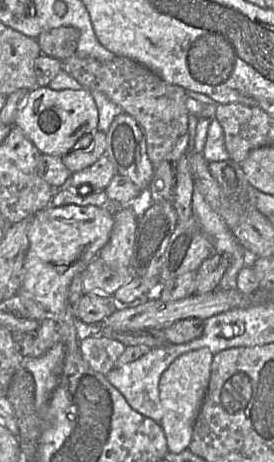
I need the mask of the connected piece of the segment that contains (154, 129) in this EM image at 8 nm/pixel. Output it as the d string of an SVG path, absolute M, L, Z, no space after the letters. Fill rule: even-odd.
M74 54L62 60L62 66L84 89L102 92L144 128L147 154L153 166L152 181L145 196L153 201L168 200L173 203L176 184L174 167L177 160L188 153L180 154L179 149L175 148L177 141L188 133L187 91L167 83L146 66L124 56L106 61Z

